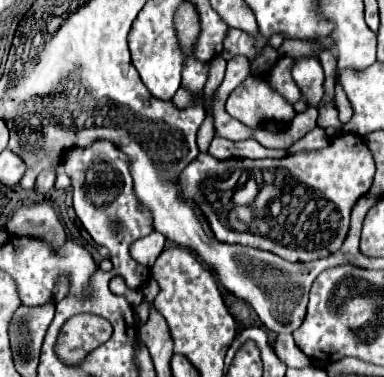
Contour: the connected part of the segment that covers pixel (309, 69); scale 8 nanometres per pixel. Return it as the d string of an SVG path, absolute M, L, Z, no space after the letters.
M298 58L292 68L294 82L304 94L304 100L312 108L320 108L324 104L324 68L318 58Z

